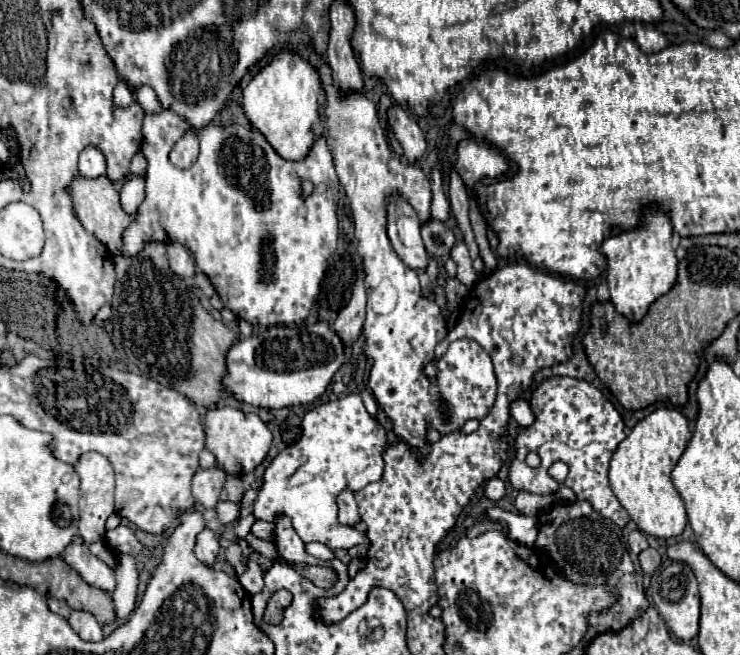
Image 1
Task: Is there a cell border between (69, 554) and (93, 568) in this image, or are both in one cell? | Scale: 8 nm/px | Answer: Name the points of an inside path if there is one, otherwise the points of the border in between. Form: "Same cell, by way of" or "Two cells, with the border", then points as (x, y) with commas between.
Same cell, by way of (91, 570)

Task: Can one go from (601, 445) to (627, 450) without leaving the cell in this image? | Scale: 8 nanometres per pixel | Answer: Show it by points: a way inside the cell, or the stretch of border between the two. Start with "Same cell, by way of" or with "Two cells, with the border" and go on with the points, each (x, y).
Two cells, with the border (628, 431), (626, 439), (618, 445), (618, 449), (612, 455), (609, 480), (614, 495), (618, 497), (618, 501), (626, 509), (631, 520)

